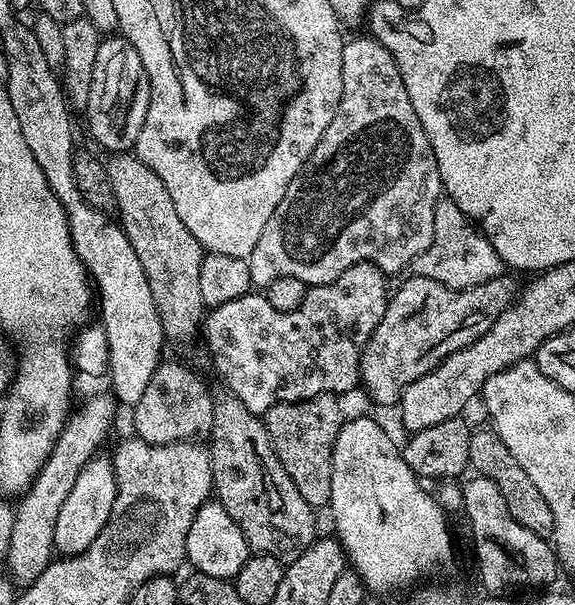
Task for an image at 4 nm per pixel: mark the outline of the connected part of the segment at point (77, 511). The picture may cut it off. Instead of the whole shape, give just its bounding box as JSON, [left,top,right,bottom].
[55,456,117,556]

